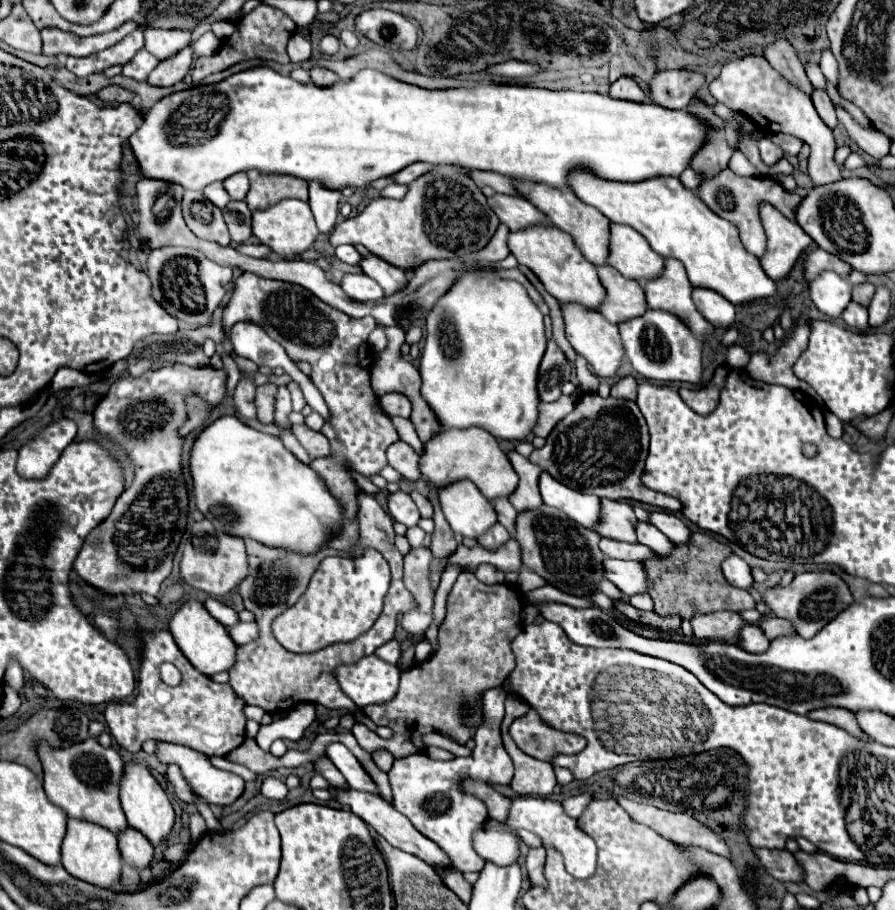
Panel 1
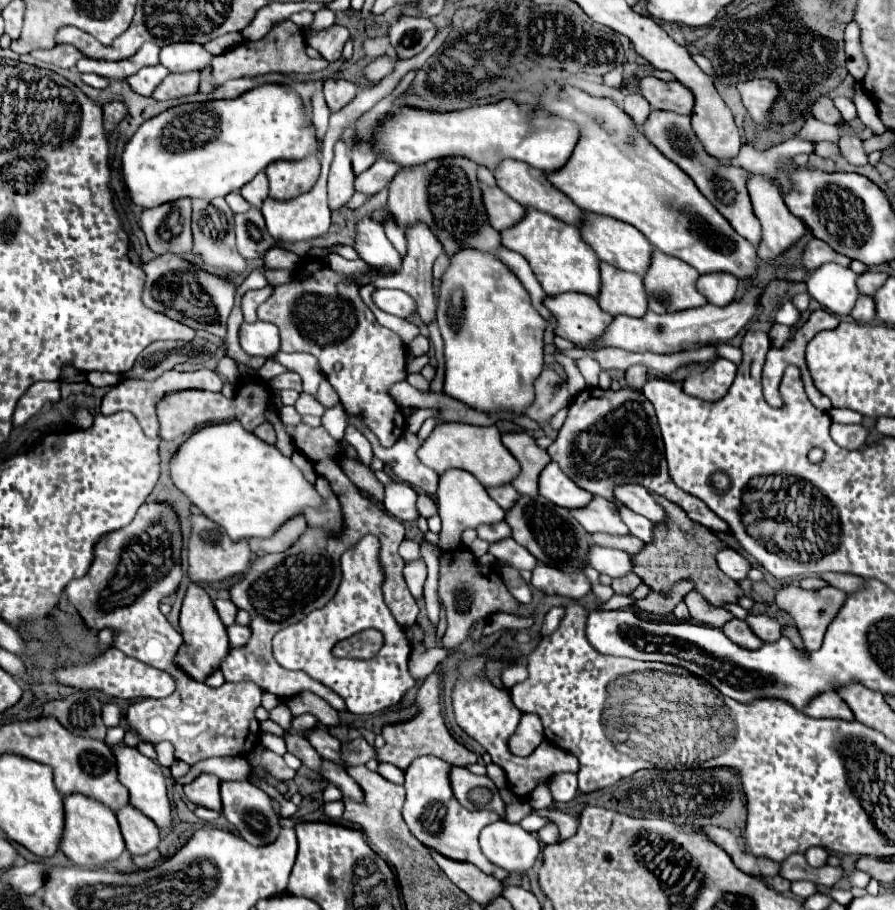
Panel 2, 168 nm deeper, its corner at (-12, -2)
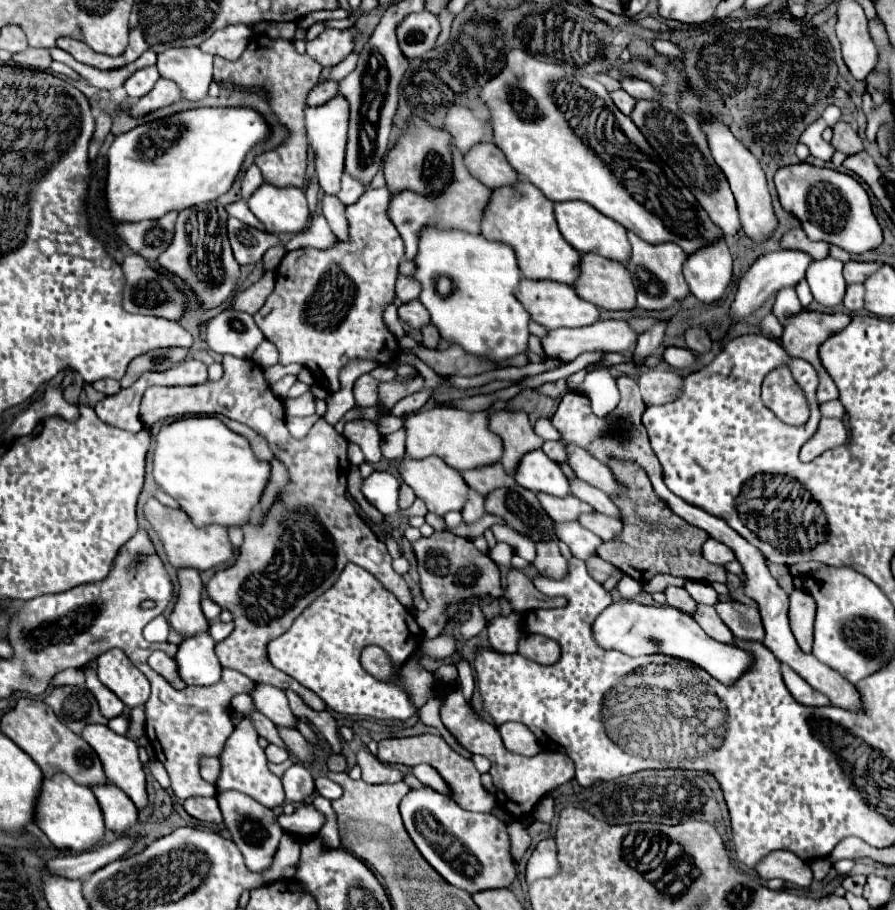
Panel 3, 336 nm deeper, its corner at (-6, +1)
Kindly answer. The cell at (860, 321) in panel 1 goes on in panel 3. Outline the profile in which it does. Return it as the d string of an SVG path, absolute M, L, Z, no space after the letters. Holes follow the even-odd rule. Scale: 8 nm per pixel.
M849 285L843 305L849 311L861 311L863 309L863 295L865 295L865 287L863 285Z

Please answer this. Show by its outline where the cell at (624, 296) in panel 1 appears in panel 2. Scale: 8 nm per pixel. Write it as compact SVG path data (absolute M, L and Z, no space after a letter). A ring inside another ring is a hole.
M607 262L599 264L601 270L601 290L595 296L601 310L611 316L643 316L647 312L647 294L643 288L643 278Z

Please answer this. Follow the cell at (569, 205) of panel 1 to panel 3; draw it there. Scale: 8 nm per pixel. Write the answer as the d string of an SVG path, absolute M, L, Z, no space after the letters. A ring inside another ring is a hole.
M477 143L471 147L471 151L465 155L467 169L487 187L499 189L505 185L515 185L521 177L519 173L509 165L503 151L495 143Z

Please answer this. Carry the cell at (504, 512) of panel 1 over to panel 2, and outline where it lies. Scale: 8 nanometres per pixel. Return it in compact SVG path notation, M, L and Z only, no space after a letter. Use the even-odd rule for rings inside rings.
M511 484L495 486L495 488L487 488L487 492L489 492L489 496L491 496L503 510L509 510L509 508L515 504L515 500L519 498L517 490L513 490Z

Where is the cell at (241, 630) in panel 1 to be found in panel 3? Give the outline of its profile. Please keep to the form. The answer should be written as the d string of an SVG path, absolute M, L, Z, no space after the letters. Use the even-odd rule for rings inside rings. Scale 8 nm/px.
M223 621L211 623L211 629L209 629L209 633L215 641L223 641L225 637L231 635L231 631L233 631L233 623L223 623Z

